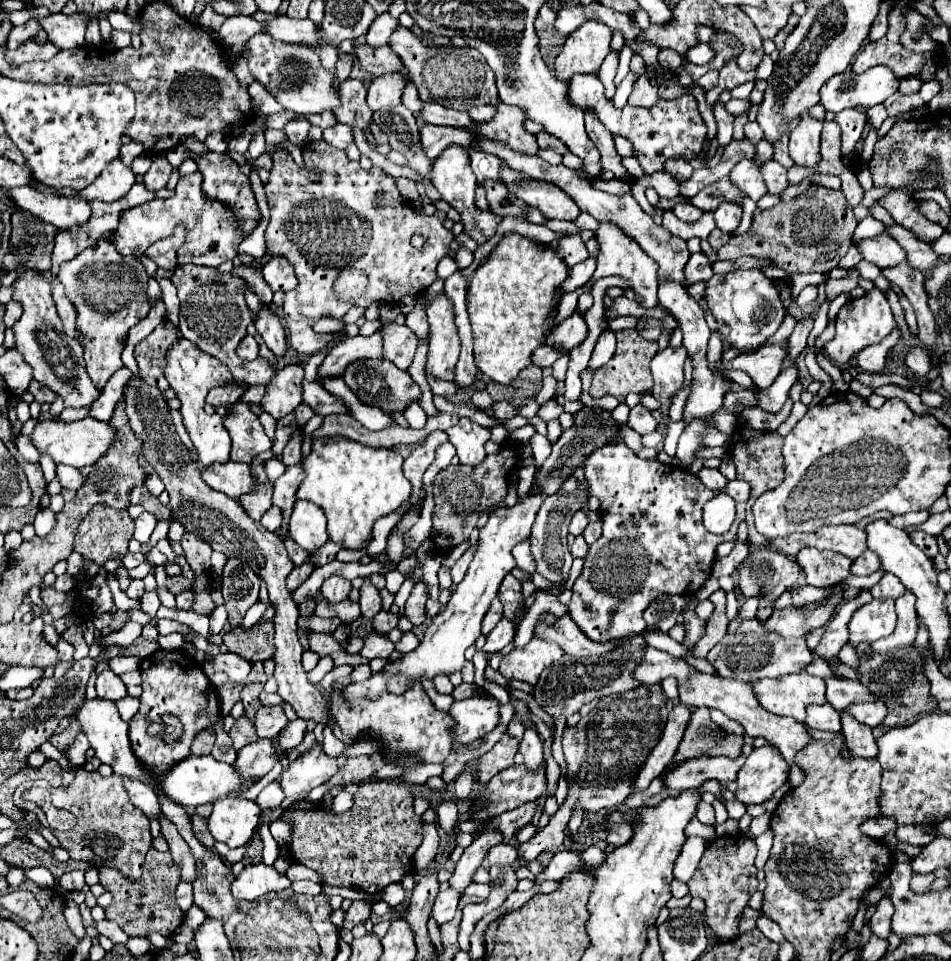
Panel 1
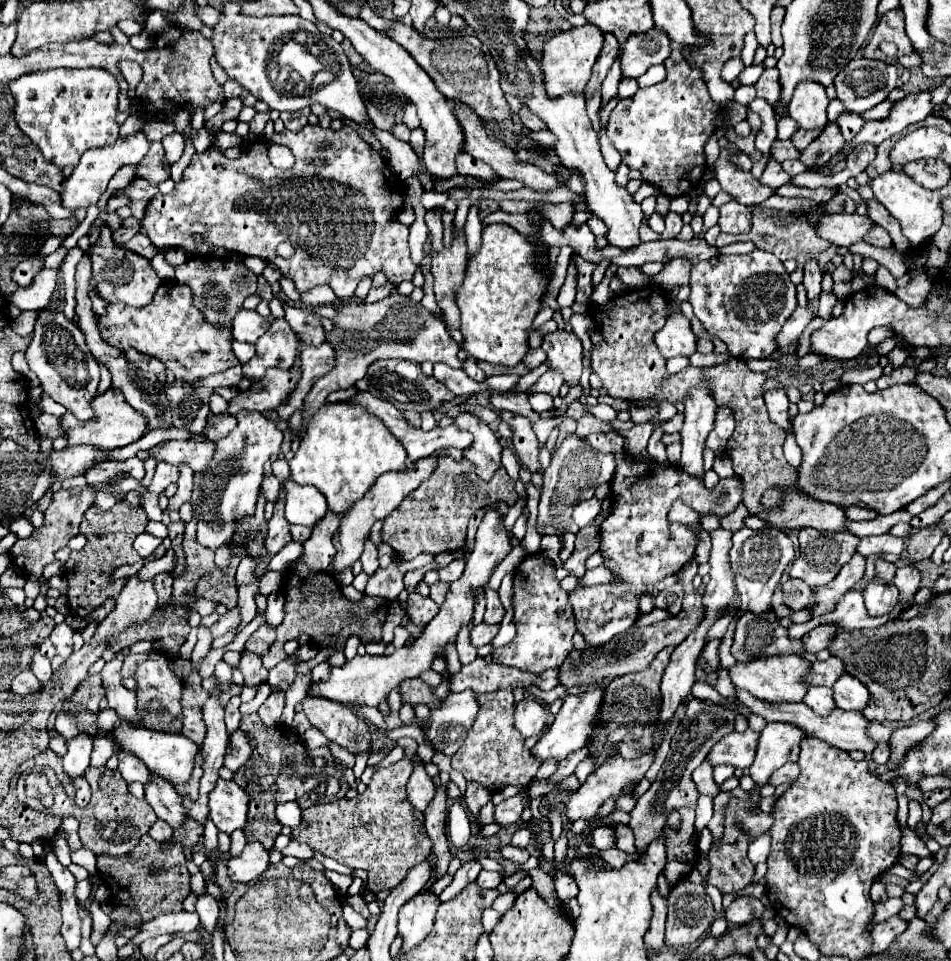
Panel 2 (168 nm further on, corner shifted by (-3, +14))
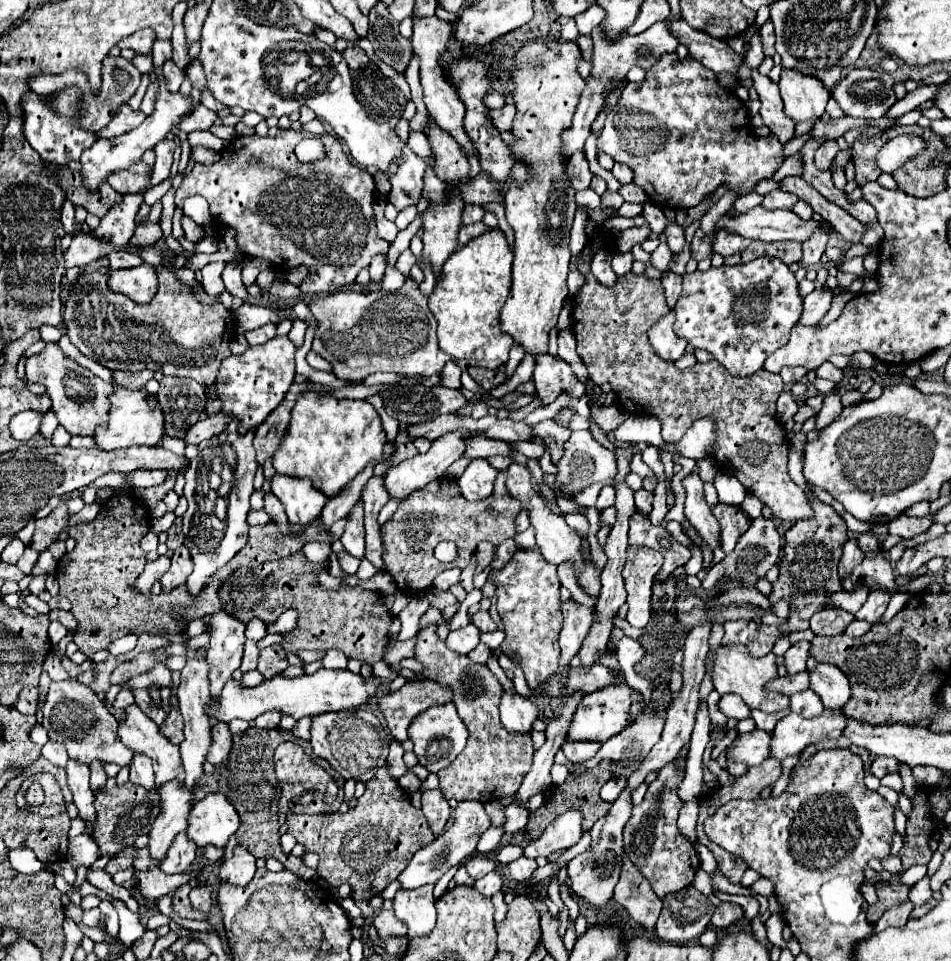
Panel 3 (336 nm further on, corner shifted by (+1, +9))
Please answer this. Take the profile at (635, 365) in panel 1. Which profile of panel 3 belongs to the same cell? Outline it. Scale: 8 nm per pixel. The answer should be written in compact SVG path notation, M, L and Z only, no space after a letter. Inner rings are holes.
M596 231L590 237L590 243L582 249L582 253L572 259L570 269L580 269L588 273L586 285L582 285L582 289L578 291L578 295L574 297L574 305L572 305L572 331L578 343L578 355L582 357L584 365L588 367L590 379L594 385L602 387L604 383L612 385L612 393L616 395L616 405L620 405L622 409L626 409L628 413L648 413L660 419L662 423L662 439L666 443L676 443L682 439L682 435L688 431L688 427L700 419L700 417L714 417L718 423L718 431L716 431L716 441L713 446L713 457L715 461L724 463L724 467L738 477L738 481L744 485L744 489L758 497L776 519L784 521L784 523L796 523L796 521L804 521L806 517L812 517L812 507L808 497L804 495L802 487L798 487L790 475L786 473L786 463L788 463L788 443L786 437L782 433L780 423L776 421L776 399L784 389L784 381L780 379L780 375L776 373L768 373L768 371L760 371L760 373L752 373L752 377L732 377L728 373L728 369L724 369L724 365L720 365L716 359L708 361L708 363L696 363L690 369L676 369L672 361L662 361L654 351L652 345L648 341L648 329L650 325L654 325L660 317L664 317L670 307L666 303L664 297L664 289L660 285L660 281L650 281L646 275L634 275L634 273L626 273L624 277L618 277L614 287L602 287L594 275L590 273L590 261L592 255L596 253L596 249L604 245L604 247L612 247L614 239L612 235L608 235L606 231Z

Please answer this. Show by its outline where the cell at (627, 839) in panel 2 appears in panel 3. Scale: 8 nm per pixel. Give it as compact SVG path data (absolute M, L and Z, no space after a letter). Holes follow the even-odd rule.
M626 853L622 855L622 873L614 889L614 899L646 933L654 933L654 925L662 911L662 899L652 893L648 879L642 877L642 873L636 869L636 865L632 865Z

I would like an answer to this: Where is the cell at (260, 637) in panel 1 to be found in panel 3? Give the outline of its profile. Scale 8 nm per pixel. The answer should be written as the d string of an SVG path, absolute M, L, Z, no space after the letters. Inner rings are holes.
M274 645L274 647L266 647L262 649L260 653L260 659L258 659L258 671L268 679L268 677L274 677L276 673L284 671L288 667L288 661L286 661L286 653L282 651L280 645Z

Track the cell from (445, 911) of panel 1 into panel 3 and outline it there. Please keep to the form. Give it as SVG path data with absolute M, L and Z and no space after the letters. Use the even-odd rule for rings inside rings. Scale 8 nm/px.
M472 857L466 861L466 871L472 879L480 879L484 877L486 873L494 871L494 861L492 859L486 859L486 857Z

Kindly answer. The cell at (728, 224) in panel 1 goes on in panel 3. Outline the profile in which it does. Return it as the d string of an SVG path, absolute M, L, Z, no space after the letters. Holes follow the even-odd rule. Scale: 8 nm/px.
M720 229L720 233L716 233L714 251L720 253L722 257L728 257L728 255L734 255L738 251L744 251L748 245L750 245L748 239L736 237L736 233L724 233L724 229Z

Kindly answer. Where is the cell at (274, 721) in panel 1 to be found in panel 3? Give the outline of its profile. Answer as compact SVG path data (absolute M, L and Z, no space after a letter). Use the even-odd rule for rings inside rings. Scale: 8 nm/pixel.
M268 711L268 713L262 713L260 717L256 717L256 727L260 727L260 729L274 729L274 727L278 727L278 723L280 723L280 713L276 713L276 711Z

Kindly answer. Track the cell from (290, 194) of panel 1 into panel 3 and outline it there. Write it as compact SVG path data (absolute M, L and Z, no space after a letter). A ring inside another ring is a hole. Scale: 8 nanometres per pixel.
M288 129L288 131L278 131L276 137L258 137L258 135L248 135L248 137L238 137L230 143L230 149L228 151L222 151L222 159L218 163L212 163L212 165L202 165L202 163L196 163L194 169L184 177L182 185L178 187L178 195L176 195L176 207L182 207L182 201L192 197L192 195L202 195L208 205L210 205L210 211L212 211L212 217L214 217L214 223L216 223L216 231L224 231L224 229L232 229L236 231L236 245L238 249L248 255L248 257L260 257L260 259L266 259L270 261L272 269L278 271L278 273L286 273L288 269L294 269L294 267L300 267L300 265L306 265L312 273L306 275L306 279L300 283L300 289L306 297L322 297L322 295L328 295L328 293L334 293L338 289L346 289L348 285L354 283L354 279L358 277L360 269L368 267L372 257L374 255L388 255L388 249L390 249L390 243L380 239L376 235L376 223L374 223L374 203L376 203L376 185L374 185L374 177L364 169L364 167L358 167L356 163L350 161L350 157L346 155L346 151L342 149L342 143L338 141L338 137L330 135L330 133L324 133L324 135L312 135L312 133L306 133L306 131L294 131L294 129ZM304 137L320 137L324 147L326 147L326 157L322 161L314 161L314 163L300 163L294 155L294 147L298 145L298 141L302 141ZM310 186L310 195L276 195L276 193L294 193L293 190L302 191Z

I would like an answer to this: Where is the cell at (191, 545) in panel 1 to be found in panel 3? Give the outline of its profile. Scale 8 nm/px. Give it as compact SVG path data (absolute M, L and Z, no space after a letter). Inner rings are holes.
M180 545L174 555L172 555L172 567L168 569L168 573L162 575L160 583L162 583L162 591L168 593L174 587L186 583L188 573L192 573L192 555L188 553L188 549L184 545Z

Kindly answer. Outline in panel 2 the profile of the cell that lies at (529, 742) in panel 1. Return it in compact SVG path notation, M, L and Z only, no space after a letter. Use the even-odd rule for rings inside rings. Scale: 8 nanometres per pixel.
M524 698L514 706L514 728L530 738L534 734L540 734L546 726L546 708L542 702L534 698Z

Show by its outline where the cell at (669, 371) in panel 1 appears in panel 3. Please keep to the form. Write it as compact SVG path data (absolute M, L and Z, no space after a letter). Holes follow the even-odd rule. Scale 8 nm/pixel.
M670 311L666 317L654 323L652 329L648 331L654 353L658 353L658 357L662 357L664 361L678 361L684 355L684 349L688 345L682 337L674 333L674 321L676 321L676 315Z

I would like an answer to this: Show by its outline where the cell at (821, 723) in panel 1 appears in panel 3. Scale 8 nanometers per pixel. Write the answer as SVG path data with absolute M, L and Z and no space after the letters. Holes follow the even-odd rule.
M810 689L794 693L790 697L790 711L802 715L802 717L818 717L824 711L824 705L820 701L820 697L816 697L816 693L812 693Z

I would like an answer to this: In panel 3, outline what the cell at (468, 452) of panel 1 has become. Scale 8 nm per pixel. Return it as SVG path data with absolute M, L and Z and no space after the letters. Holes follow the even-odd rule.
M472 459L462 477L458 479L460 491L468 501L486 499L492 493L494 479L498 475L498 469L494 469L488 459Z

